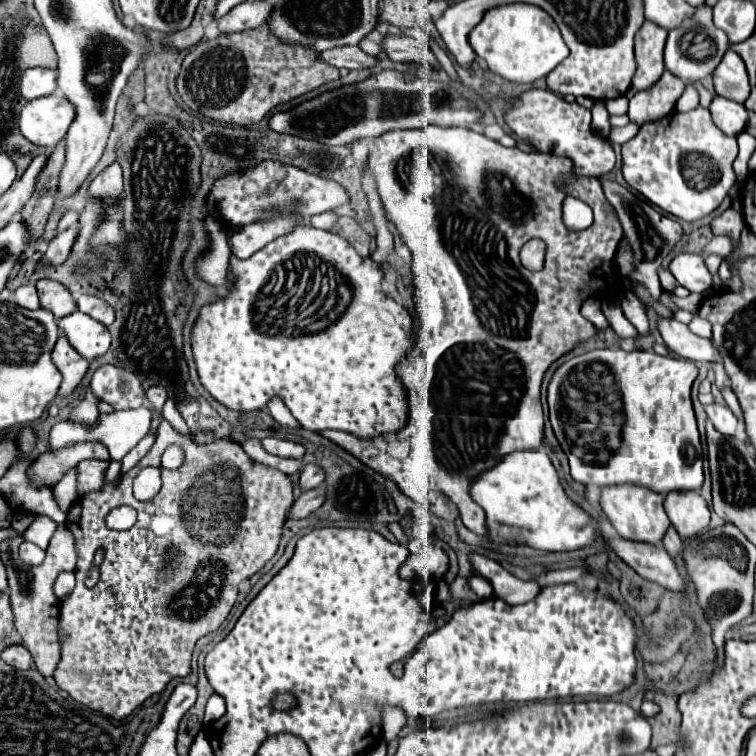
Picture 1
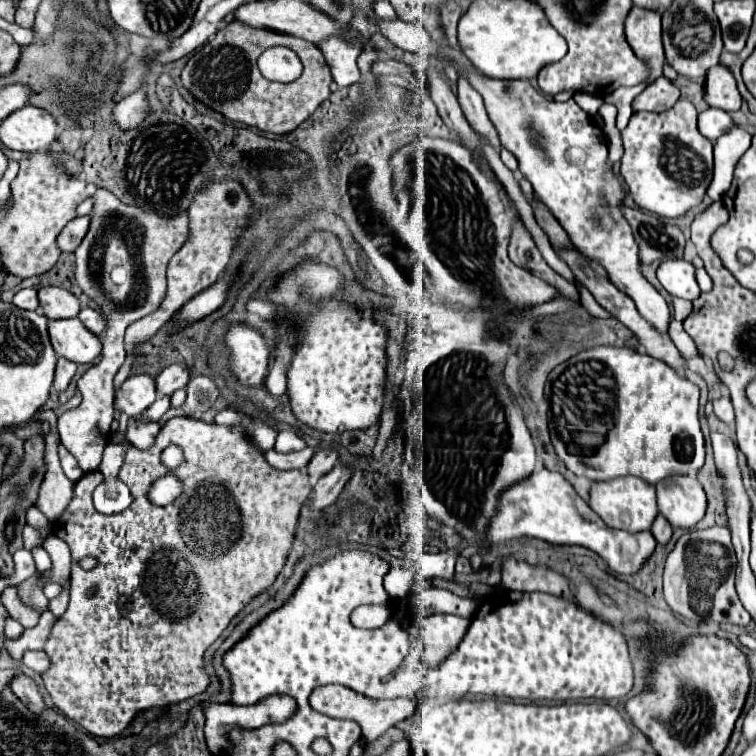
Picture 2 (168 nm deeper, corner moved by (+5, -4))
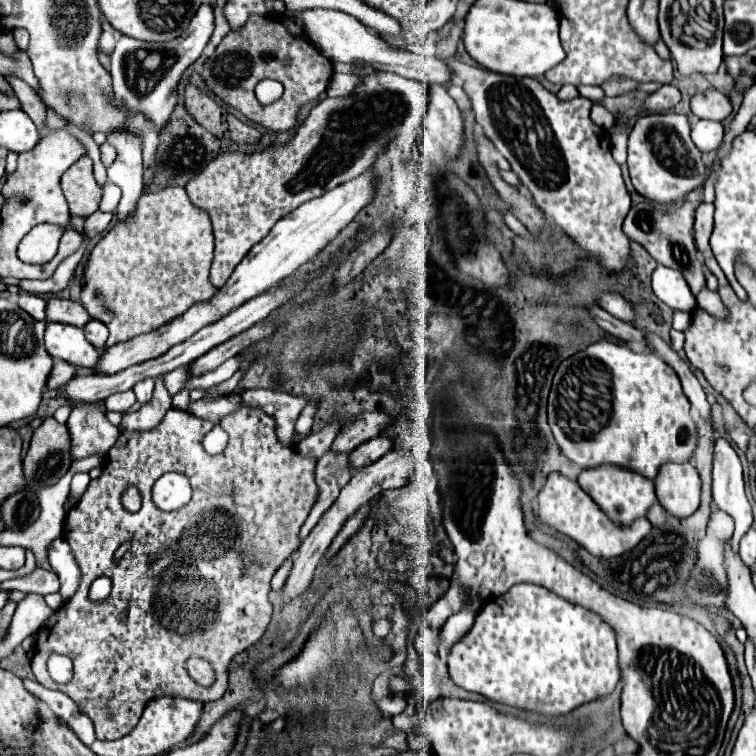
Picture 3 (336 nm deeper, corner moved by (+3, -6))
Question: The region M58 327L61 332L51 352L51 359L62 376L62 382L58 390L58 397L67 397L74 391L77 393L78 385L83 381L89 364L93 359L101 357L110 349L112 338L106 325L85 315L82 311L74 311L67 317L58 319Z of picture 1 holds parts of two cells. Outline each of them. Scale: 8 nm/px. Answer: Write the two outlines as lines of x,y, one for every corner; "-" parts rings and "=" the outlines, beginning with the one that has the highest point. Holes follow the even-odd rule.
76,310
58,319
58,327
68,342
89,362
110,349
112,338
107,326
82,311
=
60,332
57,342
51,352
51,359
62,376
62,382
58,390
58,397
67,397
74,391
77,393
78,385
83,381
90,362
84,359
68,342
64,333

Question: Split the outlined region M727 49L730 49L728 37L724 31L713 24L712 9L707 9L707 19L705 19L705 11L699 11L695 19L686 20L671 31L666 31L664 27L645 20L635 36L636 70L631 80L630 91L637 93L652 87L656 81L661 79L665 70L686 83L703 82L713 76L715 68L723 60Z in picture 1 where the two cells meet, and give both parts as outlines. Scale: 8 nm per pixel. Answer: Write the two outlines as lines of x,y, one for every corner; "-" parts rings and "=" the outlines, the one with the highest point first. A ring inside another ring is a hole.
707,9
707,19
705,19
705,11
699,11
695,19
686,20
676,29
668,31
664,48
665,68
686,83
703,82
713,76
715,68
723,60
727,49
730,49
728,37
724,31
713,24
712,9
=
645,20
635,36
634,56
636,70
630,91
637,93
652,87
665,72
664,48
668,31
656,23

